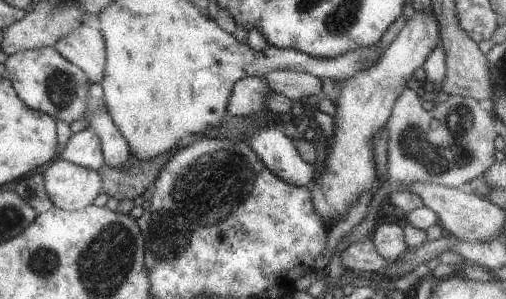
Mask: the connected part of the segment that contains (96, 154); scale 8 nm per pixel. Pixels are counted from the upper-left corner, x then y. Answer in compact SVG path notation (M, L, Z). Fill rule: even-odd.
M84 126L74 128L70 138L62 145L58 158L94 171L104 163L98 136L94 130Z

